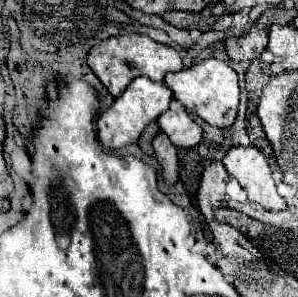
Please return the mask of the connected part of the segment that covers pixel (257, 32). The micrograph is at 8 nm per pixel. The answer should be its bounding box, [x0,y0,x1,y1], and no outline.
[225,22,269,60]

